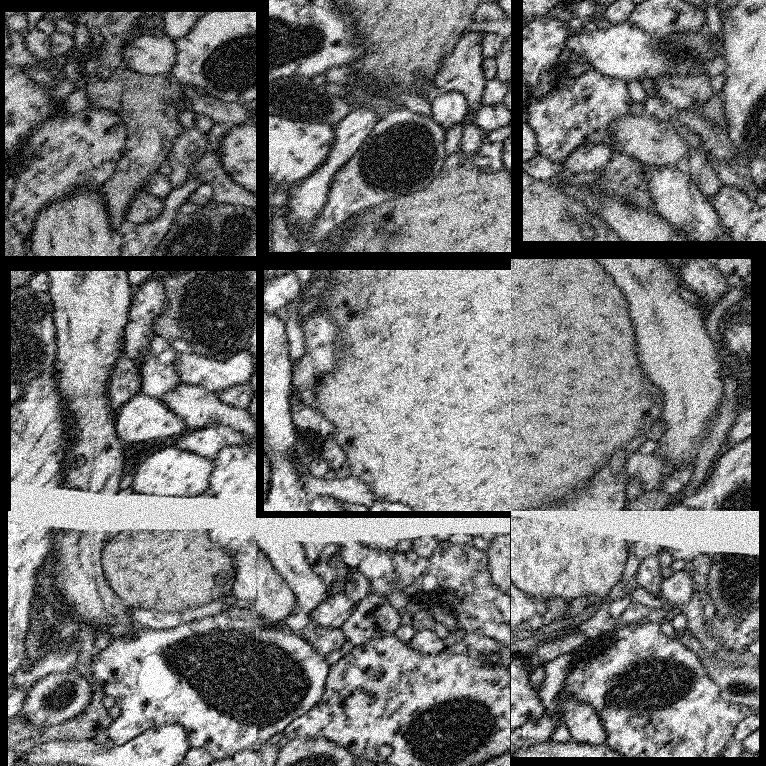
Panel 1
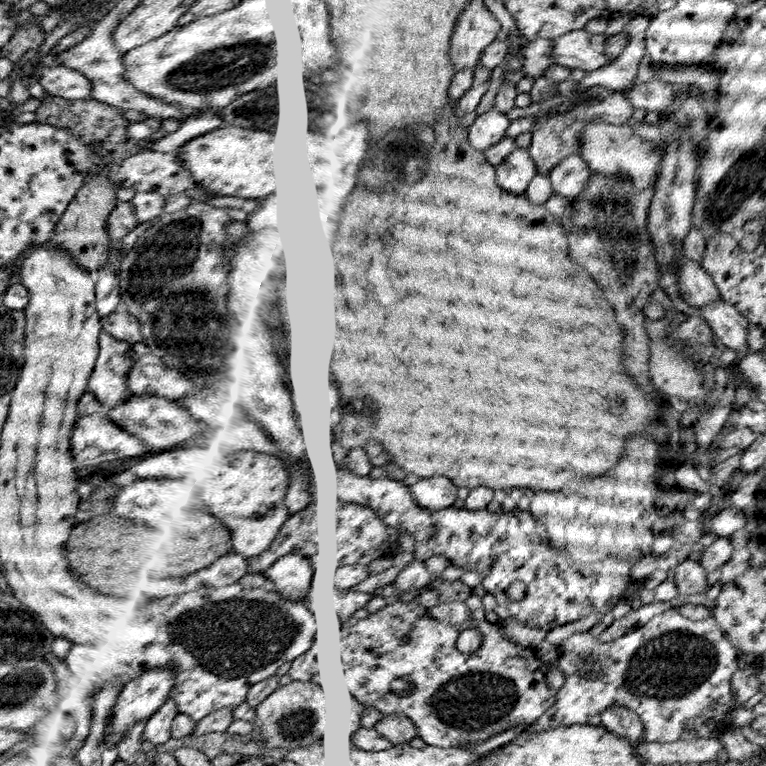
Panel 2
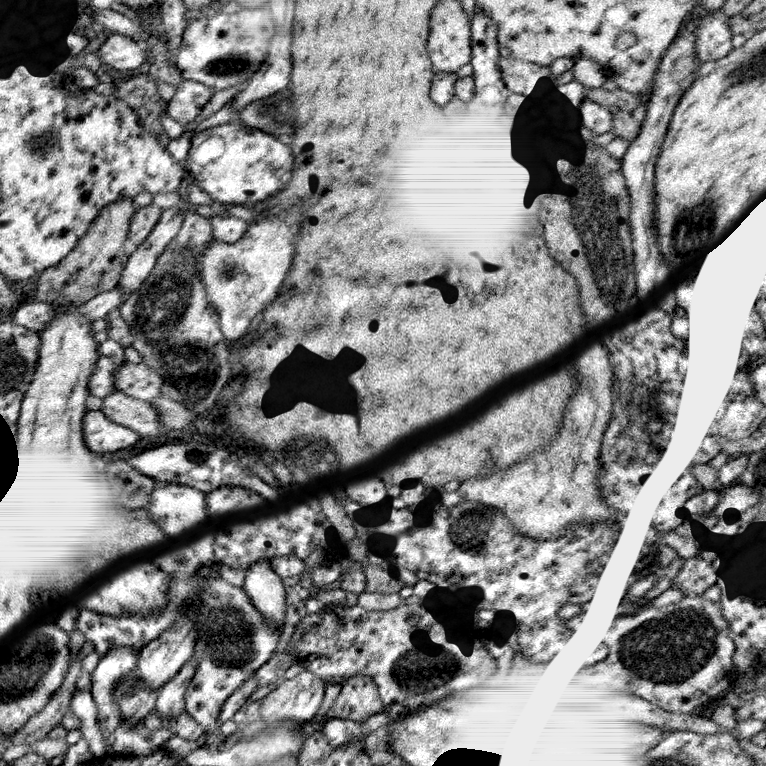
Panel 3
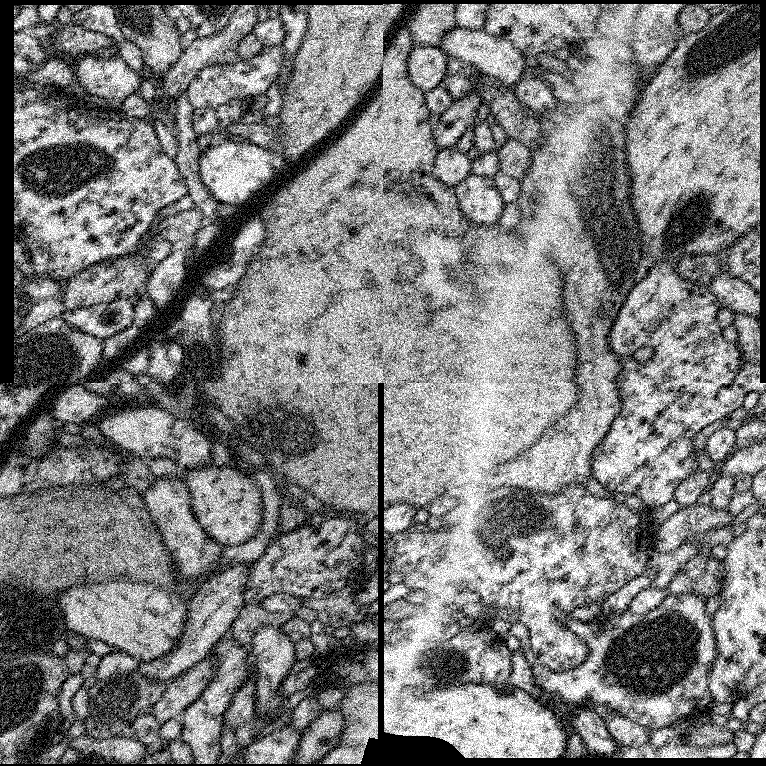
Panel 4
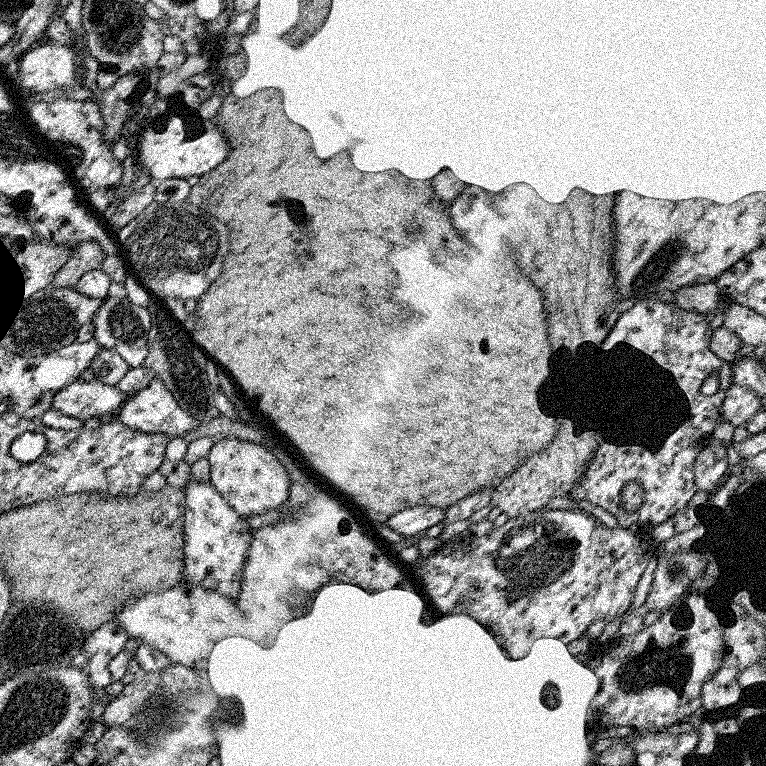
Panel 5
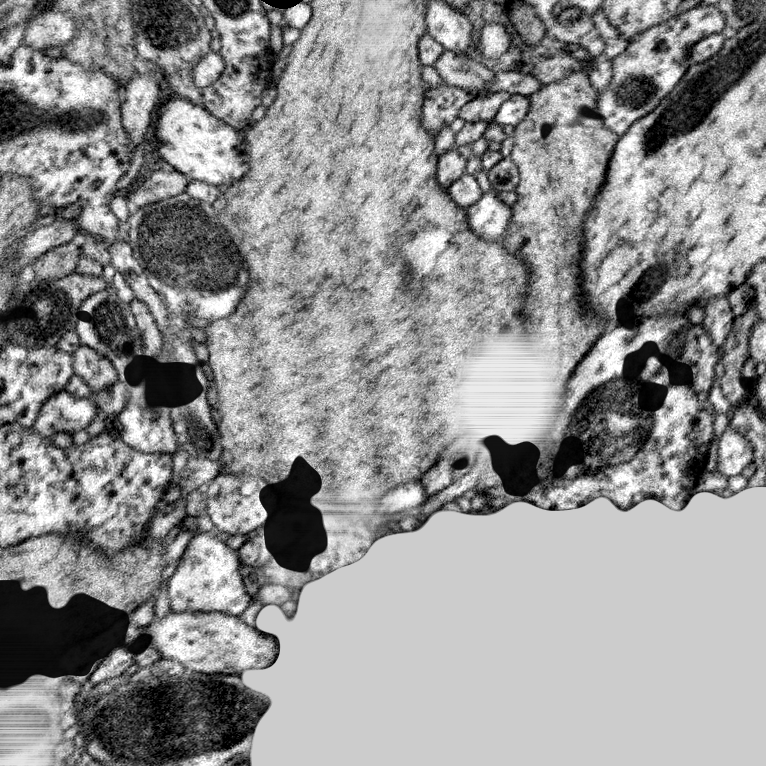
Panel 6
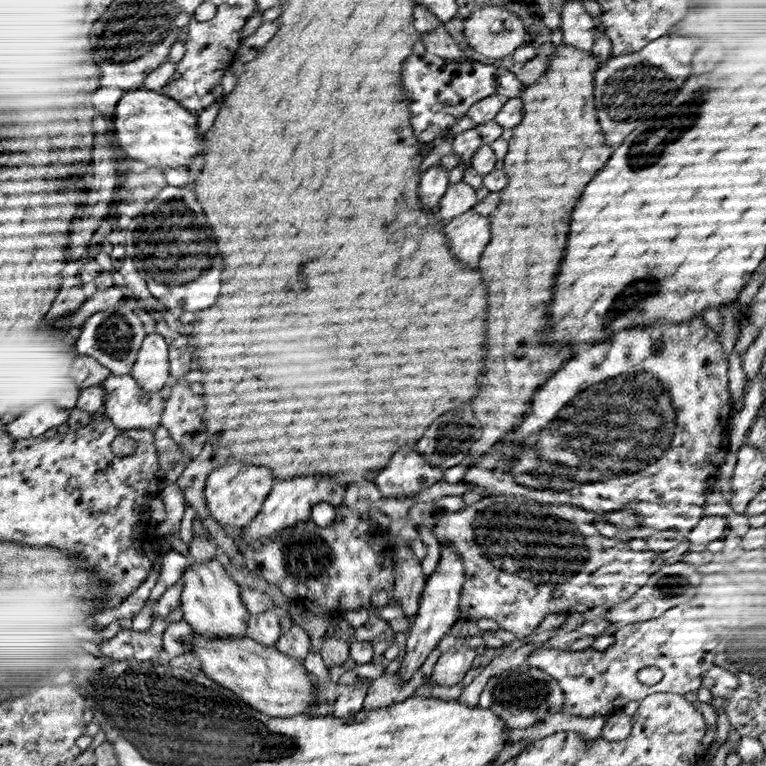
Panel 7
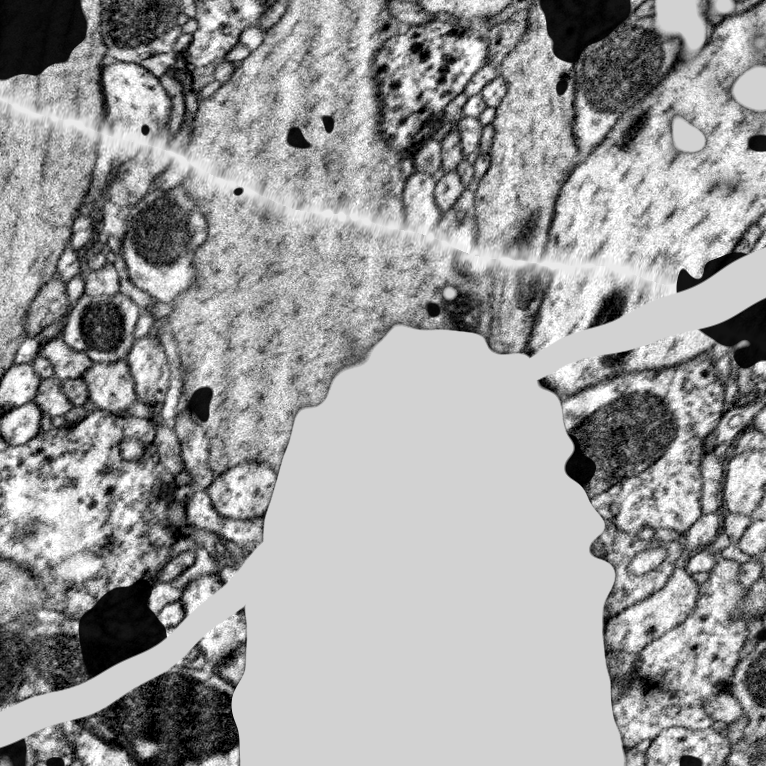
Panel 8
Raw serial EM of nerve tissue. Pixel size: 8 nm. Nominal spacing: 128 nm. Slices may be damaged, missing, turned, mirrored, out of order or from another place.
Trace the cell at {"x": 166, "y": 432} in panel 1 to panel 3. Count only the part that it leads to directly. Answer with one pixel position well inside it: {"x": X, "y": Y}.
{"x": 102, "y": 436}

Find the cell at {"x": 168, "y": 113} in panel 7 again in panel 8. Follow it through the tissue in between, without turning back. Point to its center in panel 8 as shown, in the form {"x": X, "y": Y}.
{"x": 136, "y": 102}

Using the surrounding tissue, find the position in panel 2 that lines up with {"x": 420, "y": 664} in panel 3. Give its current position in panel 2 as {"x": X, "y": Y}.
{"x": 470, "y": 693}

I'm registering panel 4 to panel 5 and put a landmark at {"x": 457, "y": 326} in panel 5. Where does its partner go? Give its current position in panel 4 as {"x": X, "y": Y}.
{"x": 451, "y": 327}

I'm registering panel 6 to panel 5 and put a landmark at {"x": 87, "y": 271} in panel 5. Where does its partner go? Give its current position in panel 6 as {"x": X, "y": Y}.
{"x": 79, "y": 259}

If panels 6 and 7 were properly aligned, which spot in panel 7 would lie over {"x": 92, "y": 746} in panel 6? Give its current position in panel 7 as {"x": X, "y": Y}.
{"x": 125, "y": 734}

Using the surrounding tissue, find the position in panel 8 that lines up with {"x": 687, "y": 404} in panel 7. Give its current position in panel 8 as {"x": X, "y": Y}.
{"x": 692, "y": 406}

